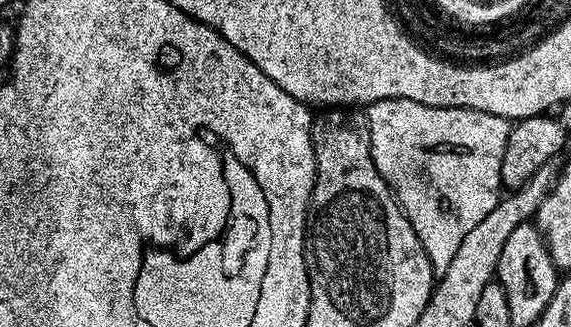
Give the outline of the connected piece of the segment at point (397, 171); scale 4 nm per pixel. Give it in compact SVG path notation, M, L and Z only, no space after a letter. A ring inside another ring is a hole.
M381 99L369 104L365 108L365 113L366 120L368 121L368 129L370 130L372 161L380 173L380 177L384 177L384 181L389 185L391 191L393 191L395 199L402 206L403 213L406 214L408 221L412 225L412 229L416 229L416 237L420 237L420 245L424 249L424 253L428 253L428 261L434 266L435 272L441 273L446 271L448 265L452 265L452 257L456 257L456 249L460 249L461 243L464 242L464 236L482 218L488 217L488 213L492 213L492 209L499 201L500 192L503 190L502 178L500 177L500 161L504 161L504 145L508 145L508 133L512 126L511 120L499 115L493 115L492 113L468 109L467 107L420 105L411 99Z

